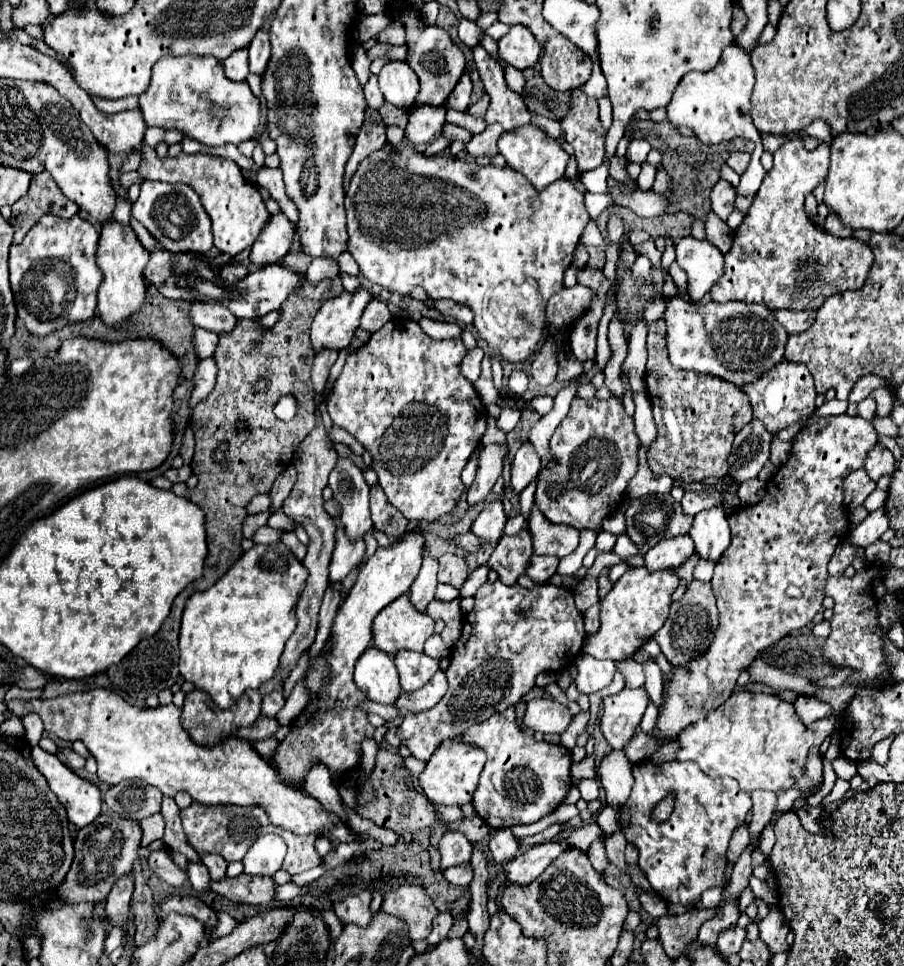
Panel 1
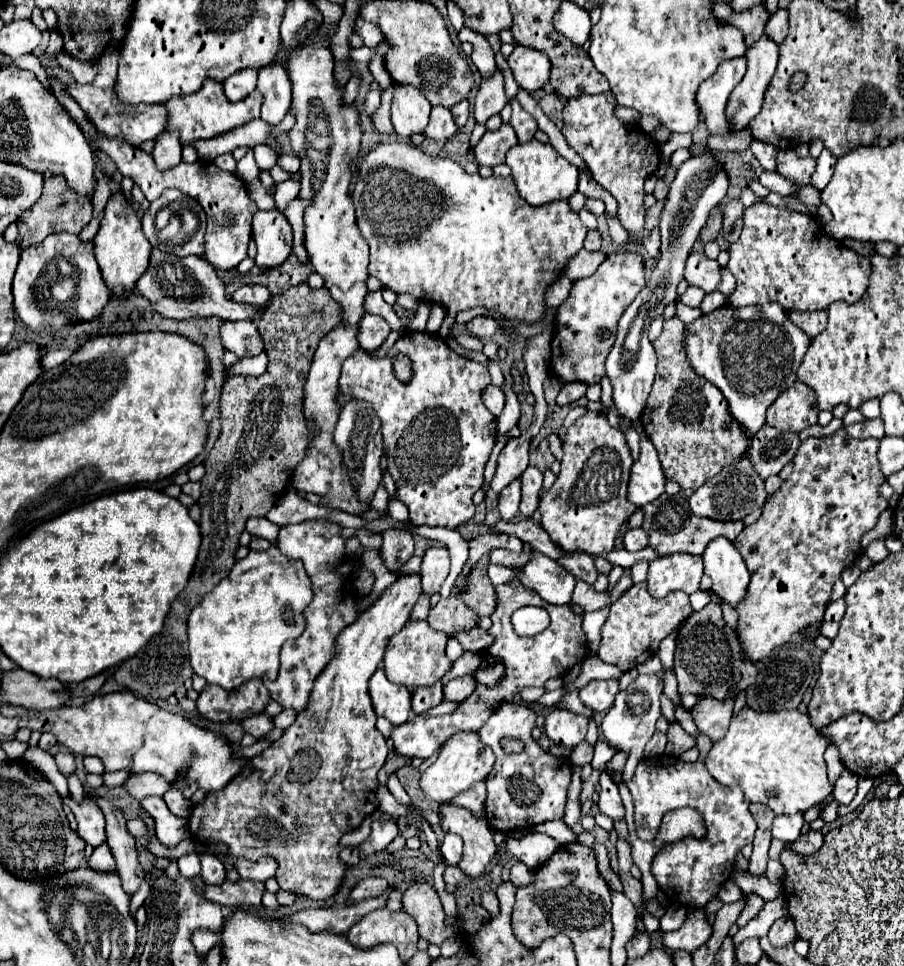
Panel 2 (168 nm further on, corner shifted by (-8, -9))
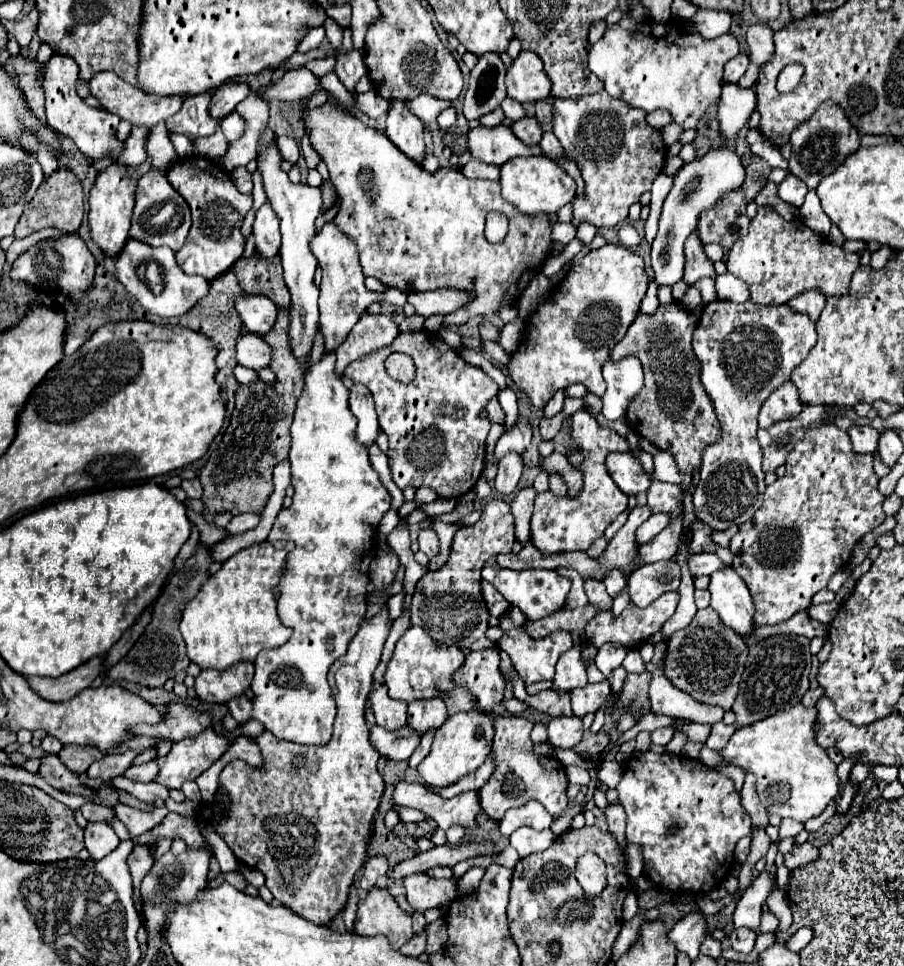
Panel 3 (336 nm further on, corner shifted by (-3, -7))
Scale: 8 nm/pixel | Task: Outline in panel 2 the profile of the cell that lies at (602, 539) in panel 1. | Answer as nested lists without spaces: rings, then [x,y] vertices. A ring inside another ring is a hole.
[[[641,528],[629,530],[623,540],[625,540],[625,550],[629,550],[629,552],[637,552],[637,550],[647,546],[647,536],[641,532]]]

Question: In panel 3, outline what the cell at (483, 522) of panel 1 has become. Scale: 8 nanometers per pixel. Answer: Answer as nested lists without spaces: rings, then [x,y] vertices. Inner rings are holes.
[[[514,452],[506,454],[498,462],[498,474],[496,474],[496,480],[494,480],[496,490],[502,496],[510,494],[516,488],[516,484],[520,480],[520,474],[522,474],[522,456],[520,454],[514,454]]]

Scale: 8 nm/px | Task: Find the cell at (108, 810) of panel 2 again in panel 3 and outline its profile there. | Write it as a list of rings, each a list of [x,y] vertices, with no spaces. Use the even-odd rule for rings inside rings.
[[[48,754],[42,756],[42,764],[38,768],[38,774],[54,788],[62,790],[62,792],[70,792],[70,794],[82,794],[82,796],[92,796],[94,790],[86,788],[80,784],[76,774],[70,774],[70,770],[58,760],[58,756]]]

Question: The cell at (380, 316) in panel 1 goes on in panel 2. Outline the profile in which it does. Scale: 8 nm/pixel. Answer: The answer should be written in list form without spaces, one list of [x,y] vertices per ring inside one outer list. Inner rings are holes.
[[[365,314],[363,320],[359,322],[359,346],[361,346],[361,350],[379,348],[385,342],[385,338],[389,336],[389,332],[391,332],[391,328],[385,322],[385,318]]]

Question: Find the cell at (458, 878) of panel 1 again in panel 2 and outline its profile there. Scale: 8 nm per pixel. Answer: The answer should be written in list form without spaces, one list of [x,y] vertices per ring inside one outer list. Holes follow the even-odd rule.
[[[459,866],[457,868],[447,868],[443,878],[445,878],[447,884],[453,884],[453,886],[461,886],[461,884],[465,884],[469,880],[469,876]]]

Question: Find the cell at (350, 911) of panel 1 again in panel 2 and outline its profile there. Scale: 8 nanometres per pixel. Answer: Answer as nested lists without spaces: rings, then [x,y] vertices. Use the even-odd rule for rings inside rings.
[[[365,878],[351,892],[351,902],[361,902],[365,898],[377,898],[387,890],[387,880],[383,878]]]

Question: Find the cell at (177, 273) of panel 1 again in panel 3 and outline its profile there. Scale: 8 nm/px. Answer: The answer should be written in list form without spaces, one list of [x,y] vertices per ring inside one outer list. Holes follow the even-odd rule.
[[[130,238],[122,246],[122,250],[116,256],[112,256],[112,260],[122,286],[152,314],[164,318],[186,314],[200,298],[204,298],[204,294],[208,294],[208,280],[200,276],[186,276],[180,270],[180,266],[176,266],[174,252],[166,246],[152,248],[144,246],[144,242],[136,242],[134,238]]]

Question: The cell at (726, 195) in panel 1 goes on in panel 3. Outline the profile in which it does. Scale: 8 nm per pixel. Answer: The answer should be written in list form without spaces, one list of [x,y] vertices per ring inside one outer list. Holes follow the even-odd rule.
[[[740,188],[724,194],[710,210],[704,210],[698,218],[698,236],[702,244],[720,244],[732,248],[738,238],[748,234],[750,218],[746,216],[746,198]]]

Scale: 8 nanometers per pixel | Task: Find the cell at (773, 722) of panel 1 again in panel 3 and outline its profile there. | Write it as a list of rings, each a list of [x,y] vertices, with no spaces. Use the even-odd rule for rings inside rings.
[[[798,704],[792,710],[768,716],[752,726],[738,728],[724,752],[720,752],[724,760],[756,774],[760,802],[772,814],[778,814],[780,818],[792,818],[802,824],[824,812],[824,808],[834,800],[840,782],[836,764],[816,742],[816,716],[816,708]]]

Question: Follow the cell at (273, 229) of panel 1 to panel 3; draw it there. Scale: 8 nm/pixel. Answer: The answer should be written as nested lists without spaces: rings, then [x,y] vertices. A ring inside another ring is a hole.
[[[264,202],[262,208],[256,212],[254,236],[256,236],[256,250],[260,250],[260,254],[264,254],[264,256],[278,254],[280,230],[278,230],[276,212],[272,210],[270,202]]]

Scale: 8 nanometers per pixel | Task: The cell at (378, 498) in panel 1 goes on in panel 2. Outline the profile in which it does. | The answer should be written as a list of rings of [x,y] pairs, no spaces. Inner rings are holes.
[[[389,528],[383,532],[383,546],[381,554],[389,570],[397,572],[405,560],[413,556],[413,536],[405,530]]]

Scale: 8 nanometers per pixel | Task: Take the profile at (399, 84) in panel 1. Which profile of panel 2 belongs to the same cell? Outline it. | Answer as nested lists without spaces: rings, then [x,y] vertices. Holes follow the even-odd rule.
[[[391,84],[393,102],[391,102],[391,122],[395,132],[403,138],[409,138],[415,132],[423,132],[429,120],[431,104],[425,94],[411,84]]]

